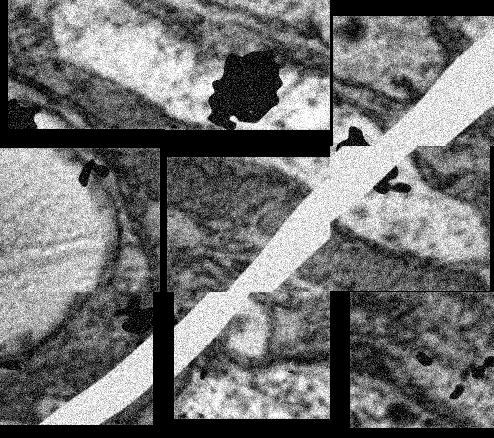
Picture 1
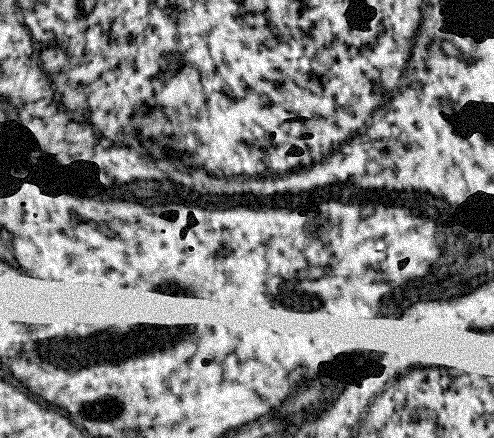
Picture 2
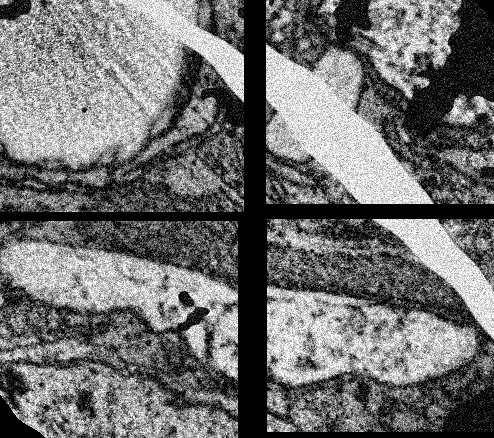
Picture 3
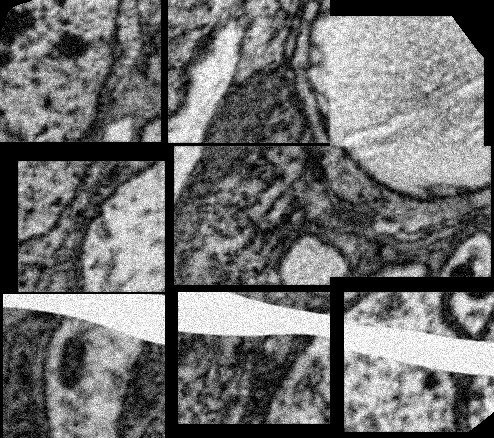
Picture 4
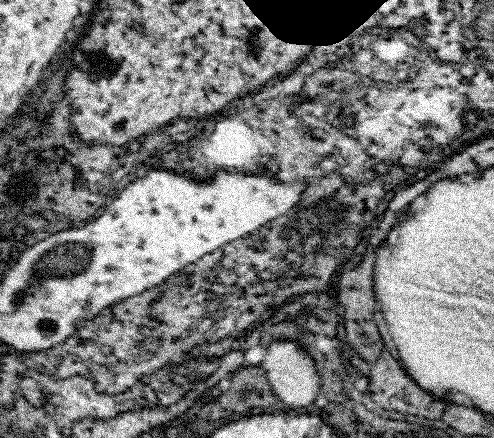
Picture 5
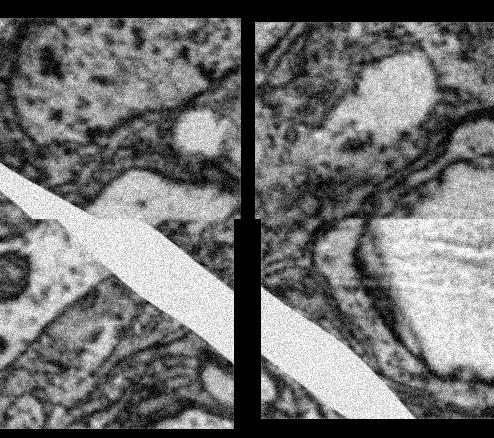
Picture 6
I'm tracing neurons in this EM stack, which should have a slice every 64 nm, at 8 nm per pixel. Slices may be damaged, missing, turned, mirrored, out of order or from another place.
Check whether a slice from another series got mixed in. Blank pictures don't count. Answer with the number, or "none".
2

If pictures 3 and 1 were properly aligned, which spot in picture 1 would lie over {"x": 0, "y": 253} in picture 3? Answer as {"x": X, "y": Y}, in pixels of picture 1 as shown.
{"x": 76, "y": 43}

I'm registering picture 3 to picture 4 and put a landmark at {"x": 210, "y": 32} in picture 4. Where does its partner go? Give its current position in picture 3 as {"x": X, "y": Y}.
{"x": 55, "y": 284}

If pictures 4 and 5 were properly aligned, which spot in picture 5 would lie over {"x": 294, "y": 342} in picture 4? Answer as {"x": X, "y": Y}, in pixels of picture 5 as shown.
{"x": 239, "y": 404}

